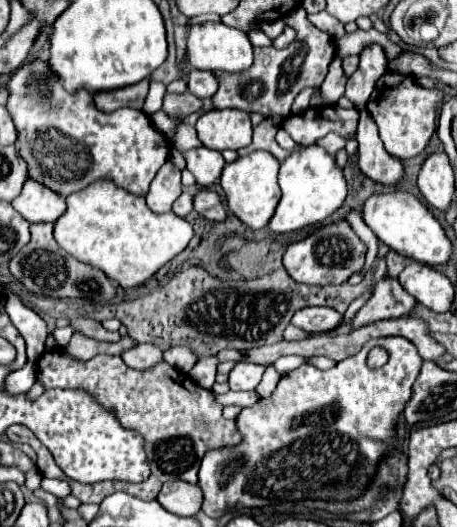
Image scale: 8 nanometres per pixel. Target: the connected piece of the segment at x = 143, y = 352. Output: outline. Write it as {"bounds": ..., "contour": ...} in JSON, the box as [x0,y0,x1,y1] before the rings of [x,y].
{"bounds":[121,344,163,370],"contour":[[[135,344],[133,348],[129,348],[121,354],[123,362],[135,370],[143,370],[143,368],[149,368],[149,366],[161,362],[161,356],[163,356],[163,352],[151,344]]]}

